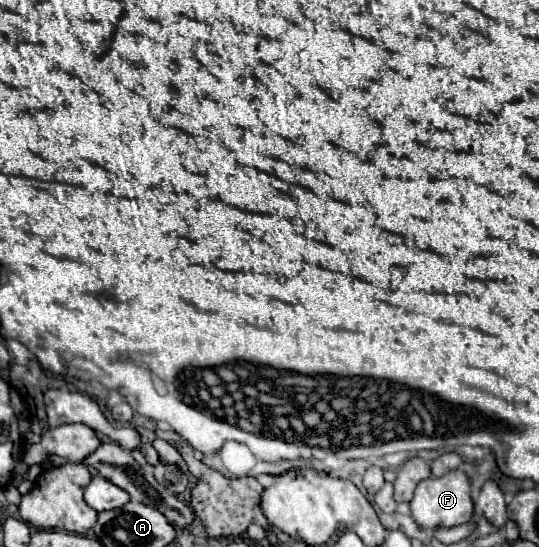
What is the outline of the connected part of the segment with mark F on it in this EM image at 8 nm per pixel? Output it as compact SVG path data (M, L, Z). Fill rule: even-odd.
M453 469L441 477L429 477L421 481L411 499L411 515L423 529L435 527L455 527L471 521L473 517L473 487L467 473Z

